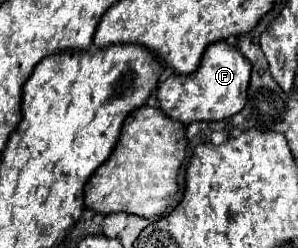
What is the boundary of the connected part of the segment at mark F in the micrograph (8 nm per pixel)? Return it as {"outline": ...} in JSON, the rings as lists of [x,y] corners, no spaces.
{"outline":[[[226,41],[212,43],[200,61],[200,67],[194,73],[190,75],[172,73],[162,79],[162,83],[158,85],[160,109],[168,117],[184,125],[190,125],[194,121],[222,121],[226,117],[232,117],[248,101],[250,73],[252,65],[242,55],[242,51],[238,51],[238,47],[230,47]]]}

